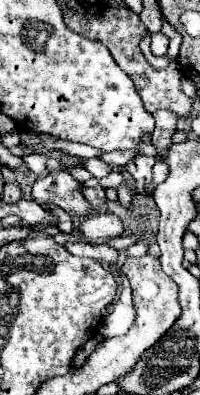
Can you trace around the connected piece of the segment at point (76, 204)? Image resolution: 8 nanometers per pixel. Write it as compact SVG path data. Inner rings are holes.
M62 169L50 171L44 177L38 177L32 189L32 197L34 201L56 203L70 215L78 215L78 217L94 215L82 191L78 191L78 181L68 171L62 171Z

